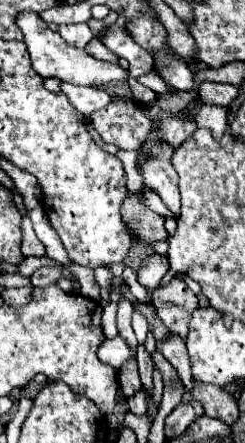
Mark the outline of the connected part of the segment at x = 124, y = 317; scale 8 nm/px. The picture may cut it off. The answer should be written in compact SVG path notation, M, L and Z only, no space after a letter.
M121 297L119 309L117 309L119 337L123 337L127 341L127 345L131 347L131 351L137 351L137 339L135 339L135 333L131 329L131 313L133 313L133 307L131 307L129 299L127 297Z

